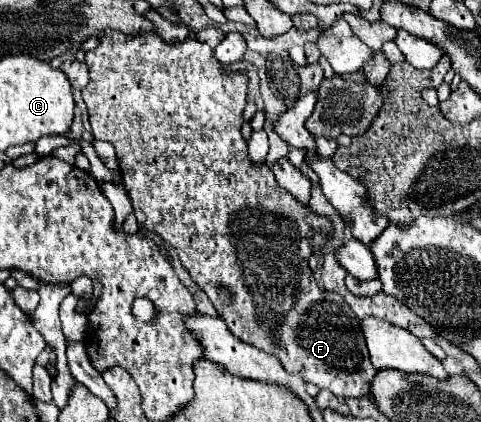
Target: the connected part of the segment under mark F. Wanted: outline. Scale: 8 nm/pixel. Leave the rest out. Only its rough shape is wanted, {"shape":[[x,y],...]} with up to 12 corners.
{"shape":[[106,29],[82,89],[142,229],[240,341],[338,399],[376,369],[248,157],[248,75]]}

